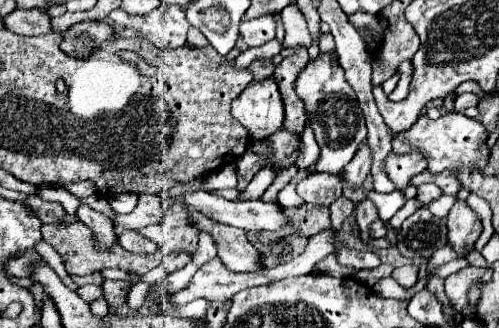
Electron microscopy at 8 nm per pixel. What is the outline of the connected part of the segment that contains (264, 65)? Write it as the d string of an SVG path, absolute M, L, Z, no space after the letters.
M255 60L247 70L255 76L255 82L261 82L261 80L267 80L273 76L275 66L271 60Z

